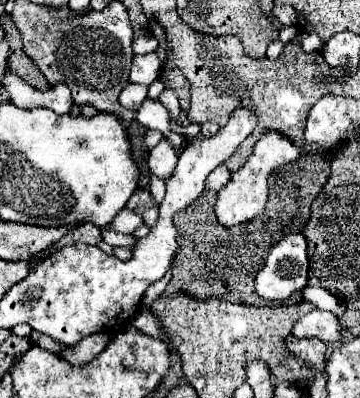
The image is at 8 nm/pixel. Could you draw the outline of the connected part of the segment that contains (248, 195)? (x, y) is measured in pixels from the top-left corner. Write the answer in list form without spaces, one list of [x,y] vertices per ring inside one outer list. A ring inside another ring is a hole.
[[[278,132],[264,134],[260,138],[260,142],[256,144],[254,152],[250,154],[250,158],[246,160],[246,164],[238,172],[234,172],[230,182],[218,192],[218,200],[214,206],[218,222],[226,228],[232,228],[232,226],[240,226],[240,224],[252,220],[254,216],[258,216],[266,206],[266,176],[280,164],[296,162],[302,154],[304,154],[304,150],[300,146],[294,146],[282,134],[278,134]]]

